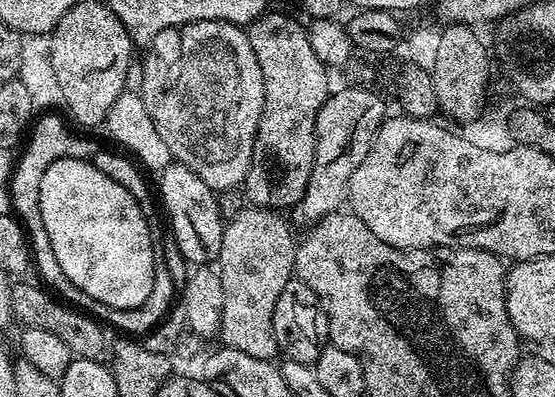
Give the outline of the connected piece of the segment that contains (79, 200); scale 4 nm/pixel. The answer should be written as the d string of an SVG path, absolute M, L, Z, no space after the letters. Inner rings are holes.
M61 159L60 161L52 161L52 165L48 165L48 169L44 169L44 178L40 181L40 201L38 204L40 205L40 217L44 221L44 230L48 232L48 241L52 241L52 253L56 253L56 265L60 265L64 277L68 277L68 281L72 281L72 285L76 285L76 289L88 293L88 297L92 297L104 305L125 311L136 309L140 305L144 305L144 301L148 301L148 293L152 293L156 270L154 239L150 236L150 223L146 220L145 213L142 212L145 211L143 204L138 203L136 197L132 197L132 193L128 193L128 189L124 189L124 185L112 181L108 171L101 171L96 165L87 163L84 159Z

